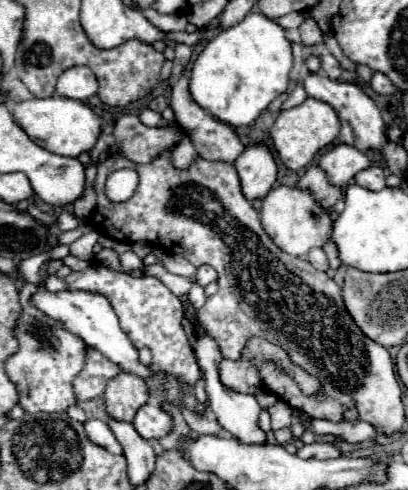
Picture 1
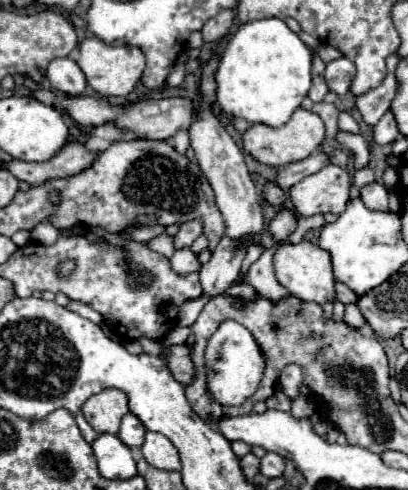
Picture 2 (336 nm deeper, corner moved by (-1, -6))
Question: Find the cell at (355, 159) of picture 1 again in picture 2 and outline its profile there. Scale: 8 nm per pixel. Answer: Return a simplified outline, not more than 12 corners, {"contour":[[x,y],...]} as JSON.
{"contour":[[327,164],[293,184],[299,216],[341,214],[351,178]]}

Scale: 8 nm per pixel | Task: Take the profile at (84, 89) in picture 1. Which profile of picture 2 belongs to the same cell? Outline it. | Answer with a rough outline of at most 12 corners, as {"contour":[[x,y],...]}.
{"contour":[[57,58],[47,78],[57,92],[81,96],[87,78],[71,58]]}

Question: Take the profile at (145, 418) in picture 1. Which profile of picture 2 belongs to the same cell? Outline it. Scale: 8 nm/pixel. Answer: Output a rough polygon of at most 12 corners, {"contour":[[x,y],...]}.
{"contour":[[125,414],[117,436],[127,446],[145,442],[143,422]]}

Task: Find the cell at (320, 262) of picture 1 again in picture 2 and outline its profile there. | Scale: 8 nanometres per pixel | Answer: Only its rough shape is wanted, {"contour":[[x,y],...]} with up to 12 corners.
{"contour":[[341,282],[335,284],[337,300],[343,304],[357,300],[357,294]]}

